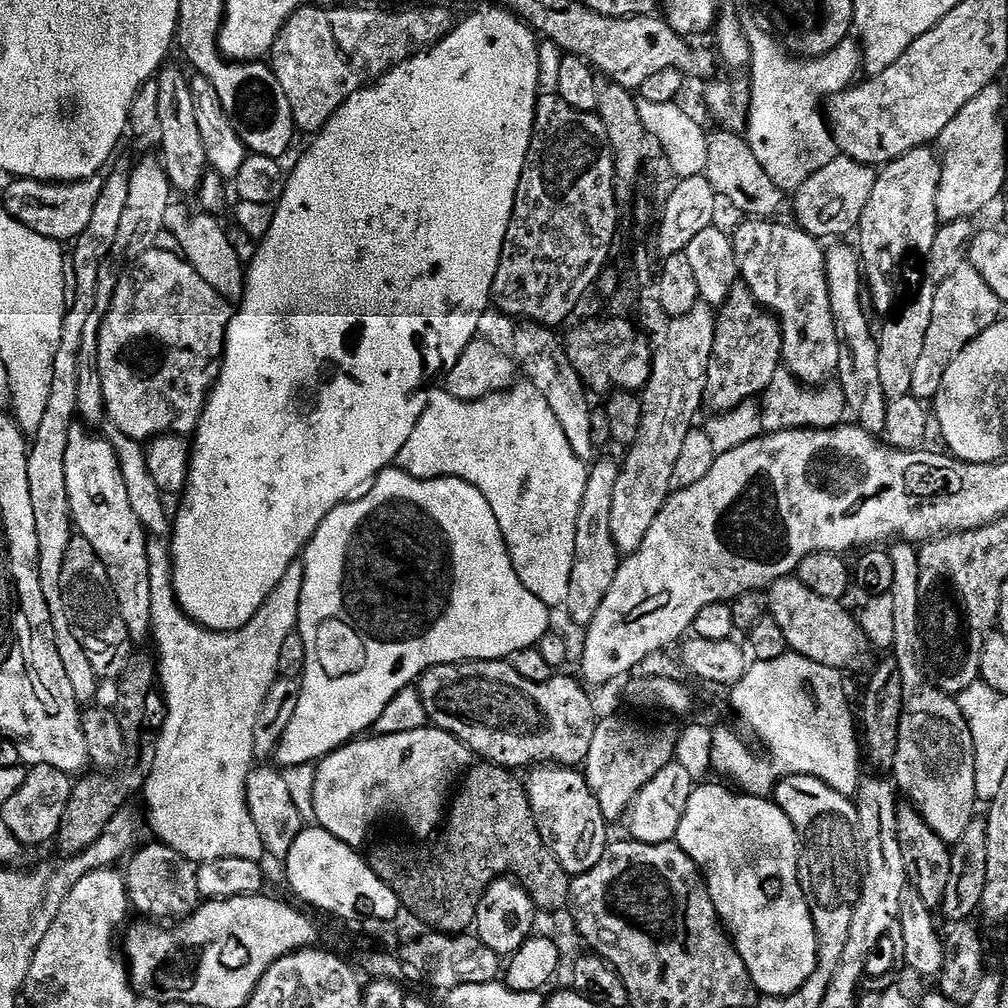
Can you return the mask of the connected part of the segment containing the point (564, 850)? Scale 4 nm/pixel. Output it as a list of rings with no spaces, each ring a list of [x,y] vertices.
[[[536,766],[527,776],[528,801],[536,819],[538,834],[542,834],[542,842],[546,842],[569,877],[575,878],[594,870],[608,849],[610,824],[605,820],[598,798],[594,798],[583,771],[572,766]]]

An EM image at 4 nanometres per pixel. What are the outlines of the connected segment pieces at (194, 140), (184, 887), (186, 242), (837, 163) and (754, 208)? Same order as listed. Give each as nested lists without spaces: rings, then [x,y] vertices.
[[[165,66],[158,73],[158,118],[157,129],[160,134],[160,153],[158,159],[166,170],[166,178],[177,193],[192,192],[199,189],[208,167],[206,146],[202,146],[202,136],[194,122],[194,98],[189,77],[184,77],[180,68]]]
[[[159,842],[151,843],[145,848],[137,847],[127,861],[128,872],[123,877],[128,888],[128,903],[135,911],[137,908],[144,915],[141,917],[152,922],[187,920],[202,903],[196,877],[197,865],[170,846]]]
[[[173,202],[166,208],[163,219],[164,229],[176,236],[185,260],[194,266],[199,277],[208,286],[225,298],[239,297],[244,287],[243,263],[240,264],[235,248],[216,220],[218,218],[210,214],[199,215],[192,217],[191,212],[184,205]]]
[[[843,154],[837,155],[836,159],[822,166],[822,170],[810,174],[810,178],[795,189],[795,223],[817,238],[844,238],[847,232],[855,233],[860,226],[862,210],[866,210],[866,202],[870,202],[870,190],[876,181],[876,174],[875,167],[854,162]]]
[[[709,131],[706,136],[706,166],[704,177],[721,201],[729,200],[748,218],[776,218],[784,204],[785,189],[780,188],[754,158],[747,139],[738,132]]]

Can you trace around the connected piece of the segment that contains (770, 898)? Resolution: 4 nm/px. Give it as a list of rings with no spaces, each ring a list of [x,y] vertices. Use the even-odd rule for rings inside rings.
[[[706,783],[693,787],[674,843],[703,872],[714,910],[746,962],[757,993],[793,996],[814,974],[820,945],[800,885],[800,839],[771,799]]]

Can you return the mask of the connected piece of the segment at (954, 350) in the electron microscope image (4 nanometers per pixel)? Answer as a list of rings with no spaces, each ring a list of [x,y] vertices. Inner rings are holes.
[[[967,262],[958,266],[958,270],[950,275],[944,282],[936,285],[934,294],[934,312],[930,319],[930,328],[926,332],[922,354],[915,363],[914,378],[911,395],[921,402],[935,401],[938,386],[942,386],[942,378],[950,362],[966,350],[966,346],[982,330],[994,326],[1002,316],[1002,305],[998,294],[986,286],[982,274],[974,270],[974,266]]]

